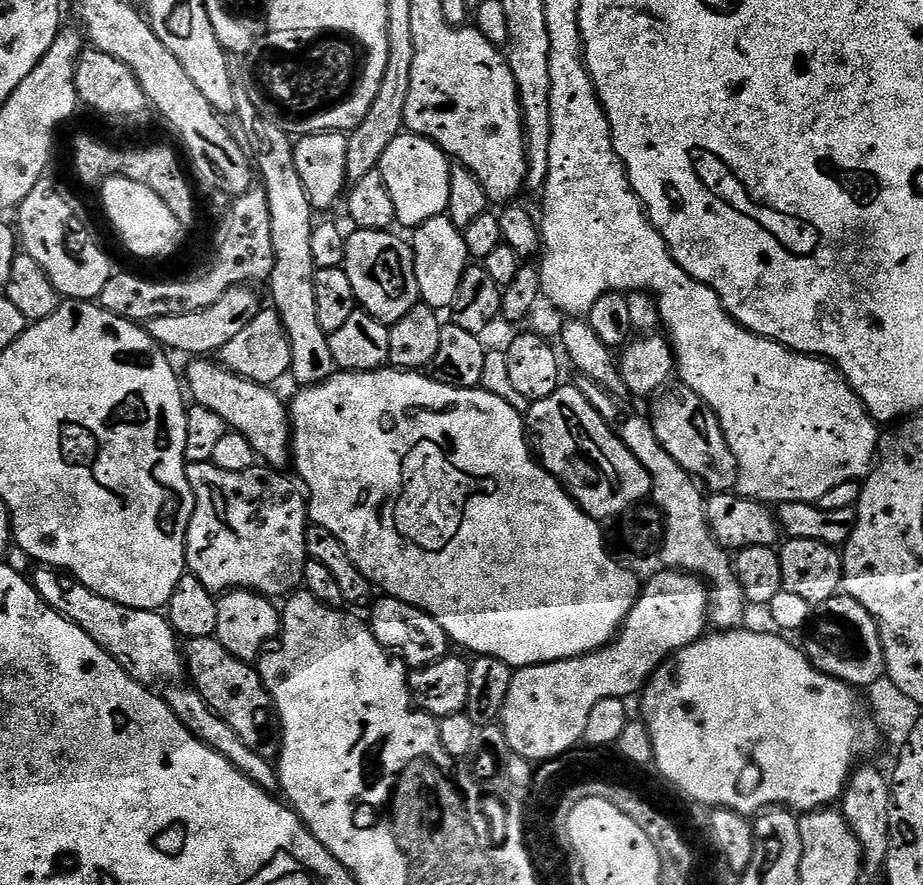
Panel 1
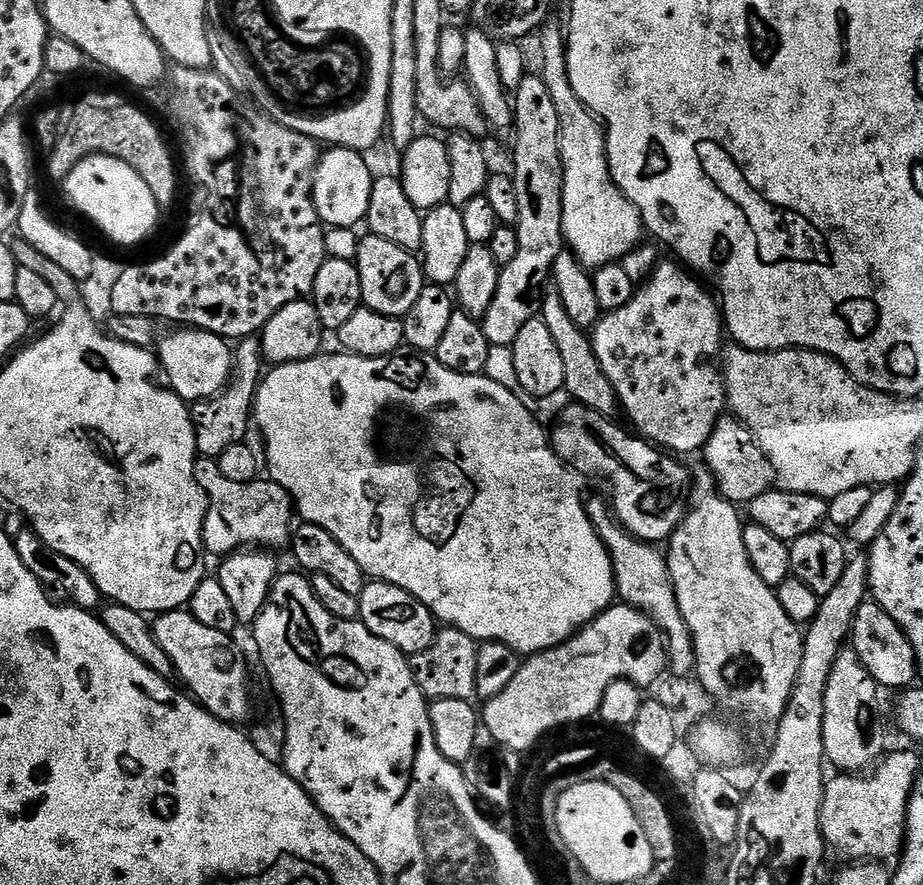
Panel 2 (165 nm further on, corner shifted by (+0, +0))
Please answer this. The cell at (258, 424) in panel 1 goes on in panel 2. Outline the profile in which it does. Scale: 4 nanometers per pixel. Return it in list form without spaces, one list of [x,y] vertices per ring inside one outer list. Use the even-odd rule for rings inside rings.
[[[191,326],[172,330],[168,337],[161,339],[158,344],[158,364],[168,375],[167,383],[185,402],[210,400],[213,396],[224,391],[232,376],[233,349],[229,341],[213,332],[205,332]]]

